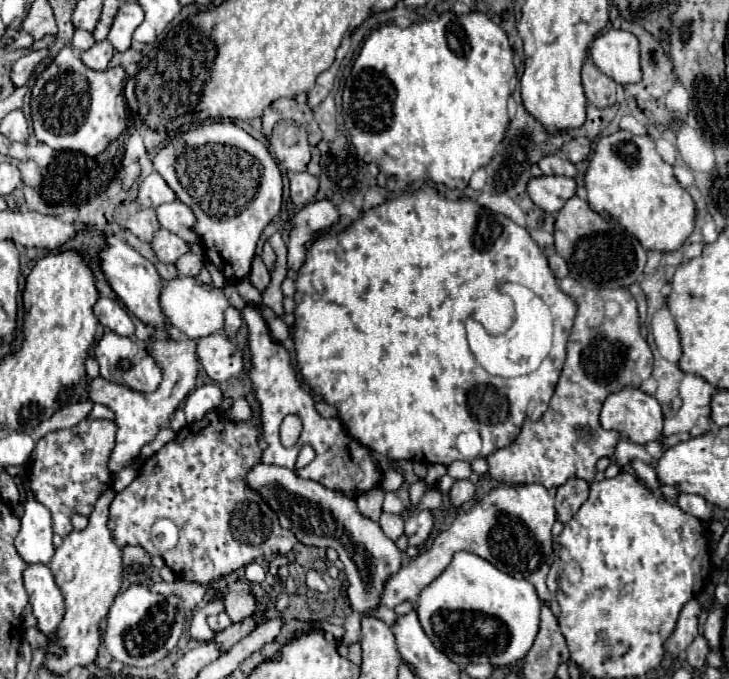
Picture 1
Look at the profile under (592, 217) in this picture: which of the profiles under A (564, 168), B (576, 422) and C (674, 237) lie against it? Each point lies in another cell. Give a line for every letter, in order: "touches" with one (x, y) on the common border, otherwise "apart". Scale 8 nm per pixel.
A: apart
B: touches (595, 288)
C: touches (619, 223)

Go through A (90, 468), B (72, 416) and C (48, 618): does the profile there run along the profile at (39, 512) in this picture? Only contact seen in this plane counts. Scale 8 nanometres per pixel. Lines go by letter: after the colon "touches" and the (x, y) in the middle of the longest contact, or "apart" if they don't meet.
A: touches (44, 506)
B: apart
C: touches (37, 562)

